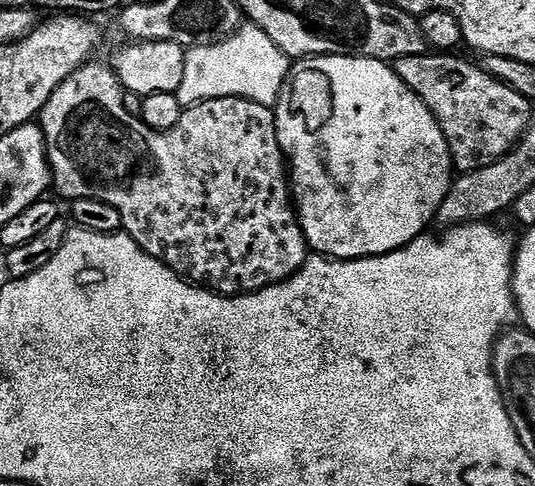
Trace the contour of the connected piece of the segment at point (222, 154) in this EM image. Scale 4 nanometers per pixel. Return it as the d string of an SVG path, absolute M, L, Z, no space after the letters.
M95 63L82 64L73 75L65 78L65 82L57 86L57 90L37 117L37 123L43 129L43 137L47 143L47 162L54 191L59 191L58 195L67 202L81 198L97 198L113 206L113 210L121 214L122 231L133 237L150 256L157 258L168 268L172 268L183 279L191 281L196 286L210 288L211 291L218 292L220 296L242 296L245 292L256 292L262 288L268 288L270 284L280 284L282 280L288 280L293 273L298 272L307 260L309 249L303 227L299 225L299 218L295 211L289 183L289 168L285 163L283 148L279 145L274 115L199 116L195 120L195 128L180 126L168 132L158 132L145 126L143 120L129 114L129 110L123 107L125 89L114 67L110 63Z

